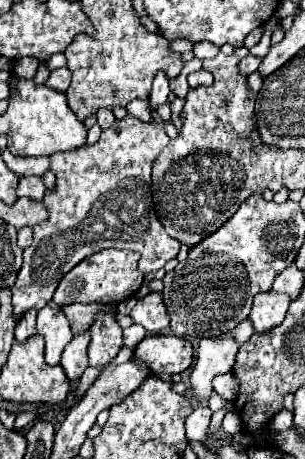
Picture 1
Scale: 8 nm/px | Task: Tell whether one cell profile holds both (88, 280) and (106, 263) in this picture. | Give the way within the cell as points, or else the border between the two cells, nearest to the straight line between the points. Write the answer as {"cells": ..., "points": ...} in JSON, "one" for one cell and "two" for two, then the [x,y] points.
{"cells":"one","points":[[98,274]]}

